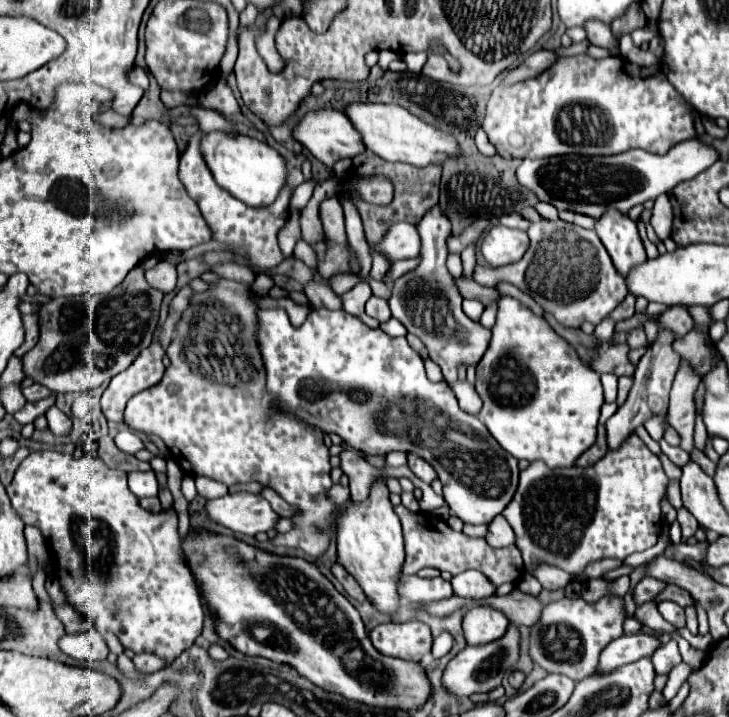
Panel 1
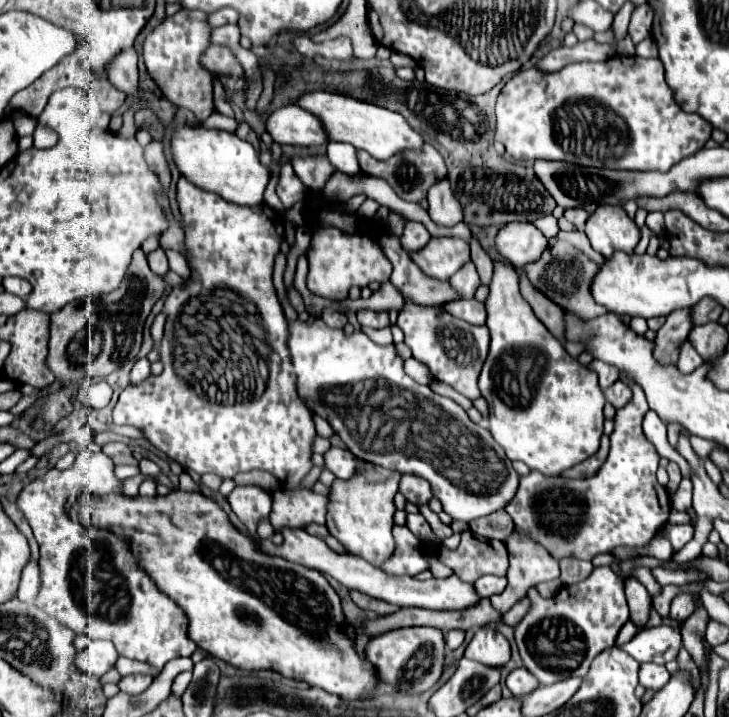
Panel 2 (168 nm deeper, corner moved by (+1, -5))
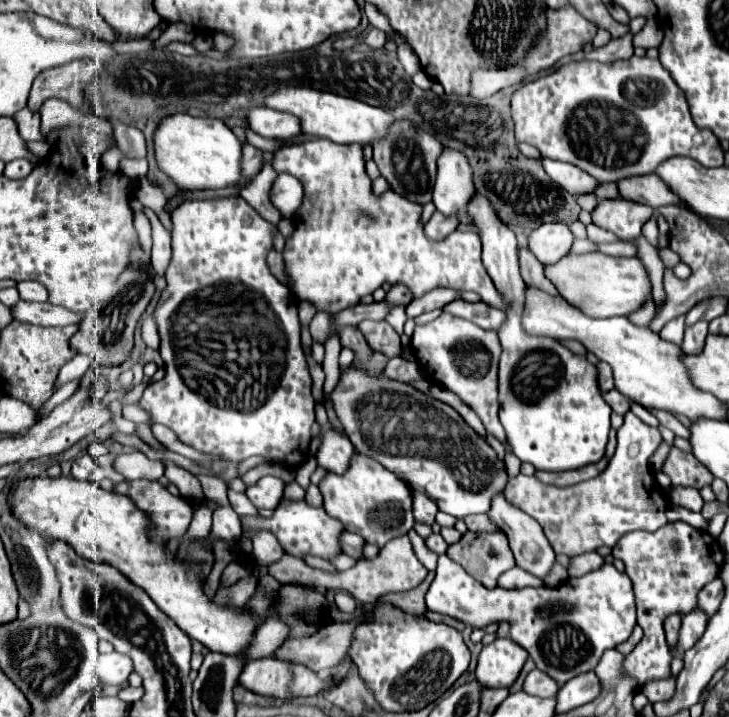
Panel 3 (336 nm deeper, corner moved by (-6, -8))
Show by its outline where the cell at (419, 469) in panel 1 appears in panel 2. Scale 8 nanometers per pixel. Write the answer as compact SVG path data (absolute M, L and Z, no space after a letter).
M402 477L400 493L414 505L428 505L428 501L432 499L430 485L426 485L426 481L422 481L420 477Z

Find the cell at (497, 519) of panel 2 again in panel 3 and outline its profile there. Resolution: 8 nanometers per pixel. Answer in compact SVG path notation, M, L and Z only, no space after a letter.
M475 514L475 516L467 516L465 524L471 532L503 532L501 528L497 528L493 524L493 520L489 520L487 514Z

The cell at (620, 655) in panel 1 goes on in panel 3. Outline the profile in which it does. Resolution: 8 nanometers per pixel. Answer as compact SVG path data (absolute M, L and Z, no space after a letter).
M695 608L693 612L685 614L683 616L683 624L681 624L681 630L679 630L679 638L677 638L677 644L671 648L671 654L673 658L685 654L689 648L693 648L693 644L697 644L697 640L703 636L705 632L705 626L707 626L707 616Z

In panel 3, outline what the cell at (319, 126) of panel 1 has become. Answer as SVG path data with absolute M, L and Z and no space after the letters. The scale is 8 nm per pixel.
M267 106L249 108L247 110L247 126L257 132L263 138L273 140L289 140L295 136L301 136L301 122L297 116L293 118L289 112L279 112Z

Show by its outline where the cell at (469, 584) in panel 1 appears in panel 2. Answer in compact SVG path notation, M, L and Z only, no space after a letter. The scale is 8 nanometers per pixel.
M482 575L474 587L478 589L480 597L490 597L490 595L496 595L496 593L502 593L506 589L508 581L506 577L496 577L496 575Z

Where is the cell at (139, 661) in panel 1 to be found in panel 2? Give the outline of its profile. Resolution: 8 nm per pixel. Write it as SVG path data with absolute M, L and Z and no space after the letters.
M128 675L128 677L122 677L118 687L122 693L128 693L128 695L140 695L142 691L146 691L152 683L152 677L150 675Z

